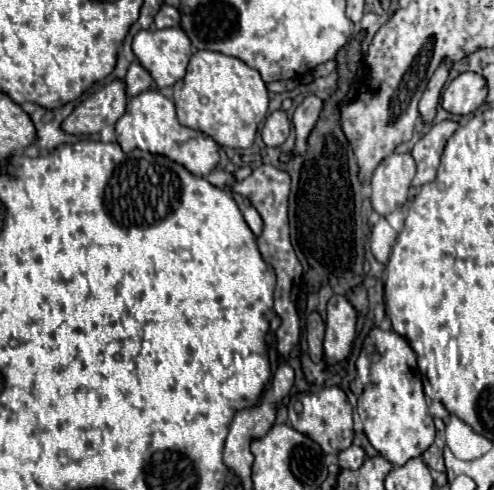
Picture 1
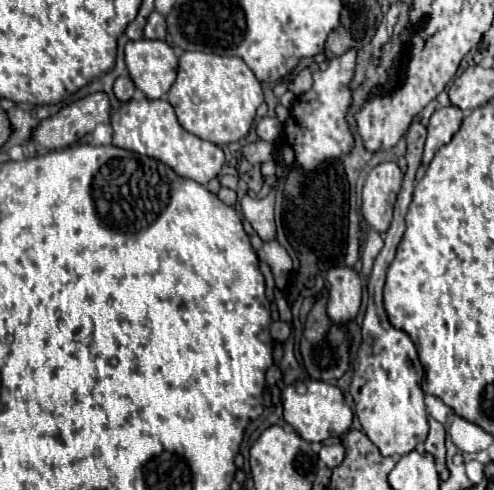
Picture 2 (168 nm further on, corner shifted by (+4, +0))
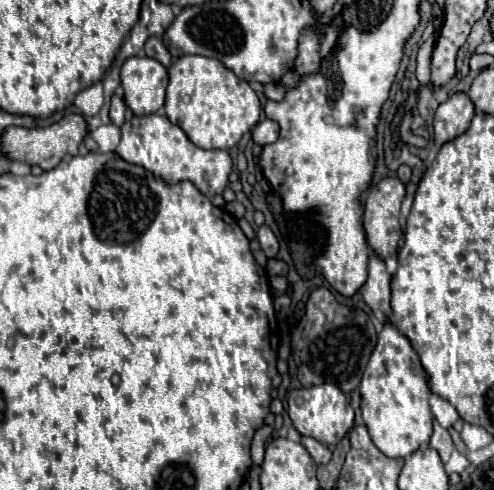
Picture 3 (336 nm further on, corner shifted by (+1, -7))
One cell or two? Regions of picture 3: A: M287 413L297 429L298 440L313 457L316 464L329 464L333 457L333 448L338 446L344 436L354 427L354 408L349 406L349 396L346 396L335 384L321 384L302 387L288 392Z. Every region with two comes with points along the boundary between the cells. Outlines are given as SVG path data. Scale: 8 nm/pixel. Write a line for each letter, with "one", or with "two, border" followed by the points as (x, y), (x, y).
A: two, border (299, 437), (314, 437), (332, 448)

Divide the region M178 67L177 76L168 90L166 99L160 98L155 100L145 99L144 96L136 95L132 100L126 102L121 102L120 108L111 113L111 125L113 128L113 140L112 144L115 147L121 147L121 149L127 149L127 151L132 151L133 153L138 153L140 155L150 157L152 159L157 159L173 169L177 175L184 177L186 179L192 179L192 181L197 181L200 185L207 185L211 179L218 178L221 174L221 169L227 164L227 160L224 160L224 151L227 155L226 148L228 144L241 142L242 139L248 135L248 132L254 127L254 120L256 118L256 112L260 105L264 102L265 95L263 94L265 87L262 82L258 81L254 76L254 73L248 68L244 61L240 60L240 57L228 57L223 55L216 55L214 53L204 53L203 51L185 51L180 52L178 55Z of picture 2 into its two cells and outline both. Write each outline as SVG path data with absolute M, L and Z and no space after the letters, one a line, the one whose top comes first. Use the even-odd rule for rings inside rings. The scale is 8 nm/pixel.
M185 51L180 52L178 58L177 76L168 90L166 100L174 108L181 127L199 139L210 141L224 148L231 143L240 143L254 127L256 112L264 102L265 87L262 82L256 79L254 73L244 61L240 60L240 57L228 57L203 51Z
M136 95L132 100L121 102L120 108L111 113L111 125L112 144L115 147L157 159L180 177L192 179L200 185L207 185L211 179L218 178L221 169L227 164L227 160L224 160L226 149L185 131L176 118L174 108L166 99L148 100Z

